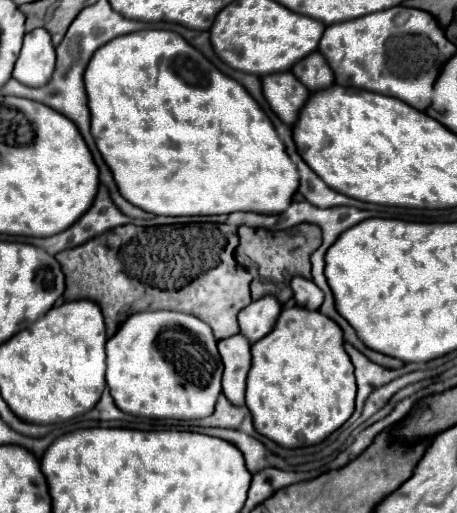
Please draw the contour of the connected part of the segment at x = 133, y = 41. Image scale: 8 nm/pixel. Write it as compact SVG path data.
M140 30L140 32L124 34L110 40L102 48L98 48L92 60L88 62L84 72L84 88L88 96L92 136L94 136L96 148L100 150L108 168L112 170L112 176L116 180L120 194L136 208L142 208L144 212L152 212L158 216L198 216L198 214L232 214L232 212L280 214L284 212L284 208L288 208L288 200L292 200L296 192L298 176L296 176L294 160L290 160L288 154L284 152L284 144L276 134L276 130L272 128L272 122L268 120L268 116L262 112L258 102L246 92L242 84L224 76L212 62L208 62L202 56L202 52L190 46L180 34L170 30Z

